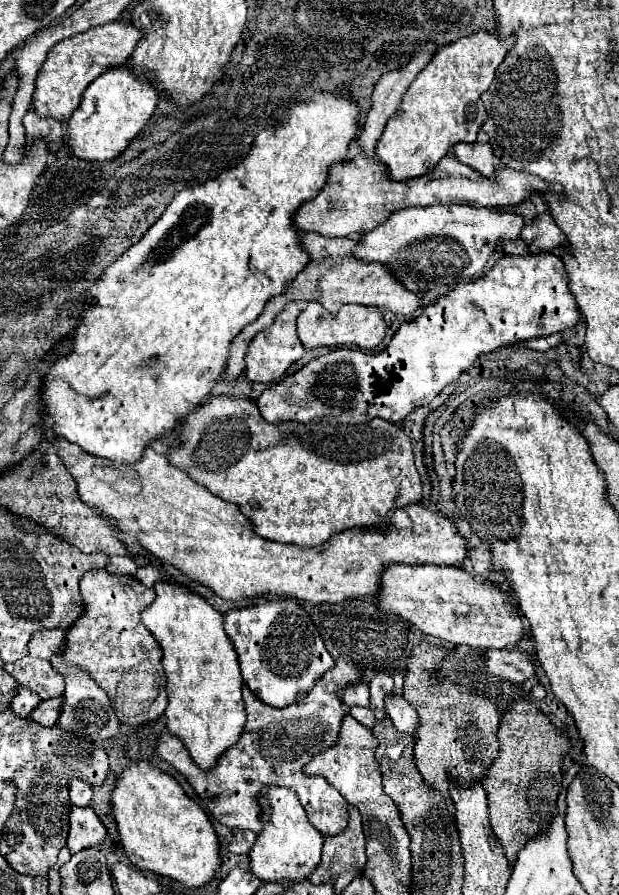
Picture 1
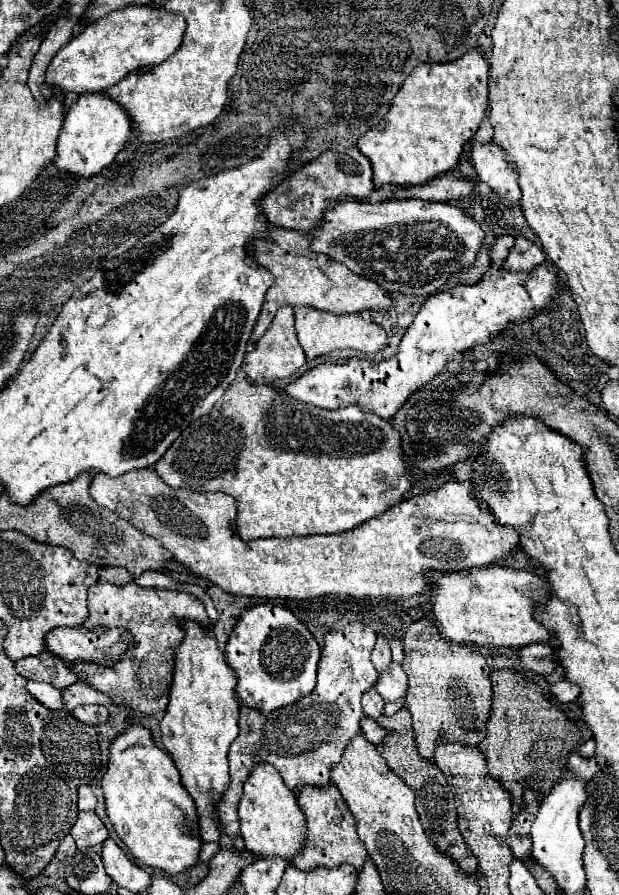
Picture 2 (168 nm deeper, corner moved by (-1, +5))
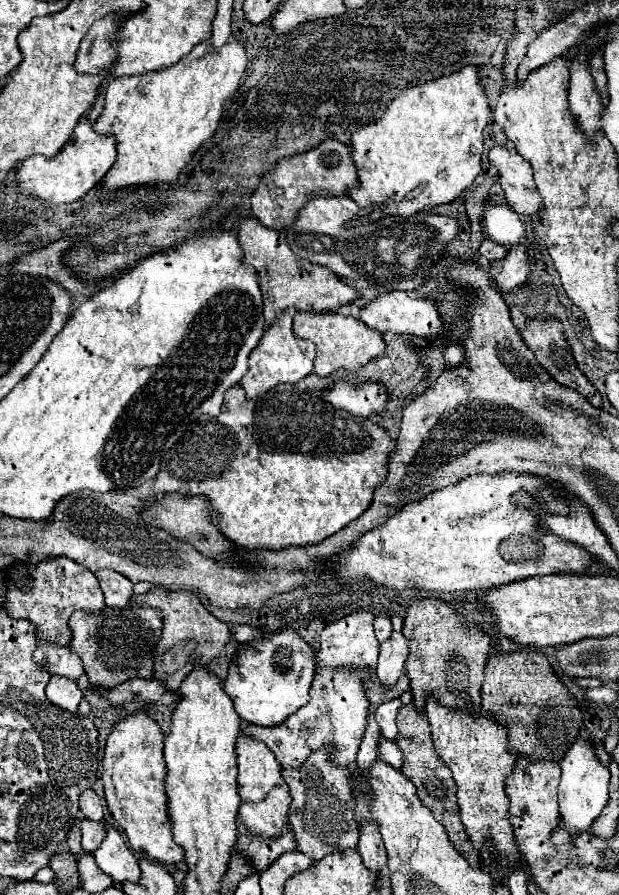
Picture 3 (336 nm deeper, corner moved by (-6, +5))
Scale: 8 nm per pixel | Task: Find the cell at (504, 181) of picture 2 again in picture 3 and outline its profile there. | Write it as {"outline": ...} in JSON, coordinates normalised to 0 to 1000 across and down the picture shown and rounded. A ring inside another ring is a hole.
{"outline":[[[800,163],[790,168],[790,183],[806,190],[806,201],[819,219],[819,228],[835,239],[868,239],[877,223],[861,203],[861,190],[832,168]]]}

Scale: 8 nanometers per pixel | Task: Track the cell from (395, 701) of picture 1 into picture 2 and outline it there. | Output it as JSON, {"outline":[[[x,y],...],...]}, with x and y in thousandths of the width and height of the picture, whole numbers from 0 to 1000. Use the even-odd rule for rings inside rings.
{"outline":[[[633,740],[633,746],[627,746],[627,751],[620,751],[620,755],[611,758],[604,769],[624,784],[653,782],[656,771],[659,771],[659,758],[656,758],[649,744]]]}

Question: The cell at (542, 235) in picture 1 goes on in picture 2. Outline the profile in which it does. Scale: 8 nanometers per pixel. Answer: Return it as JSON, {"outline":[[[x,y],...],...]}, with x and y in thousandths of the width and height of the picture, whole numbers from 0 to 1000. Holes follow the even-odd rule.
{"outline":[[[834,266],[834,273],[830,273],[827,282],[821,284],[814,297],[827,299],[827,302],[859,302],[863,297],[869,297],[879,291],[882,291],[882,284],[866,270],[853,268],[853,266]]]}

